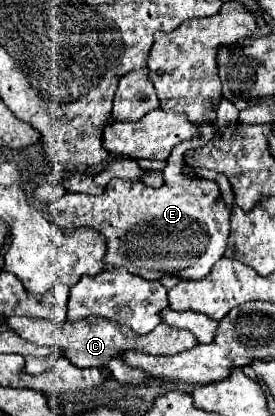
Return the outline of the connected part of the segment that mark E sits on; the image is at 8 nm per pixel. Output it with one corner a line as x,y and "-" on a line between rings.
200,125
198,139
184,141
174,147
172,155
168,157
166,165
166,183
160,189
146,187
140,181
128,181
128,179
112,179
106,187
106,191
98,197
86,195
86,193
66,193
62,199
50,205
52,221
64,229
64,233
72,235
76,227
96,227
102,237
108,243
108,253
104,257
104,263
108,267
122,267
128,269
134,275
140,275
144,279
162,279
166,275
182,277
182,279
202,279
210,273
212,265
224,255
226,241
230,233
230,209
226,207
226,201
220,193
220,187
212,179
204,177
186,177
182,171
182,155
188,149
202,147
208,143
214,135
212,125

